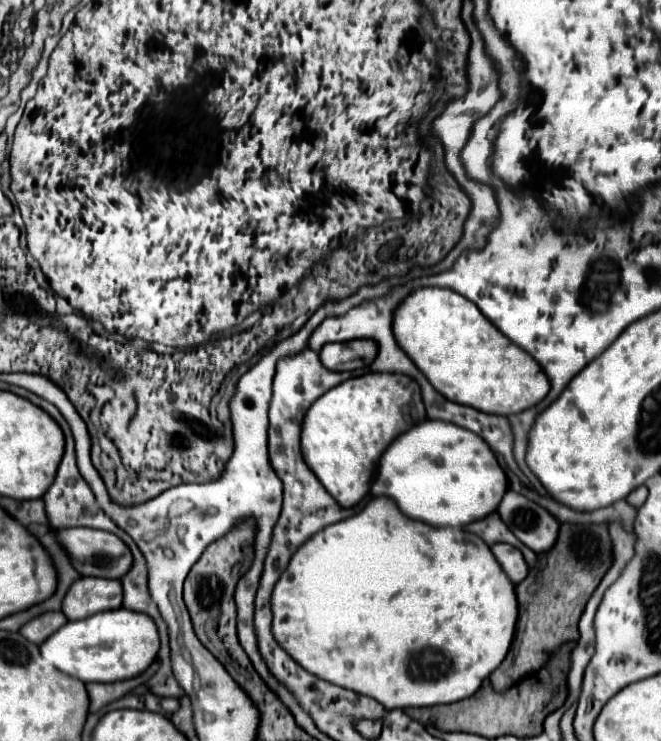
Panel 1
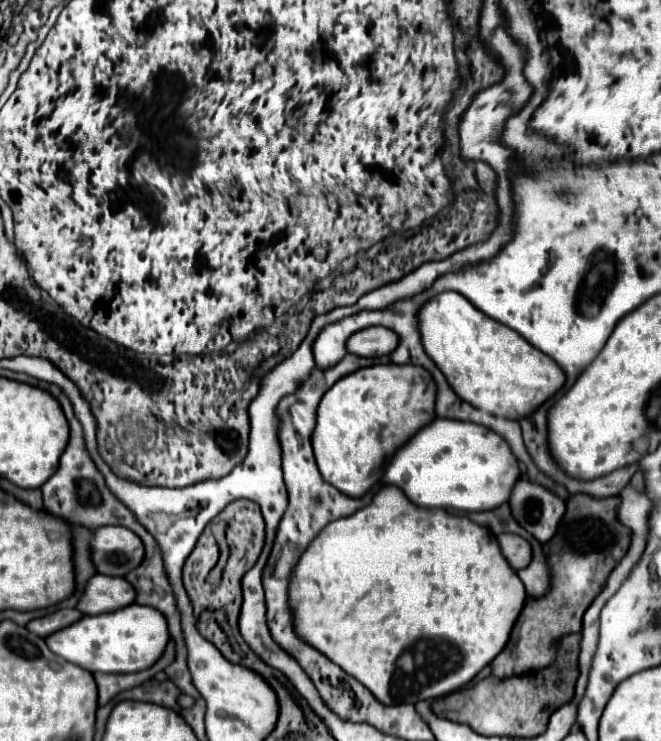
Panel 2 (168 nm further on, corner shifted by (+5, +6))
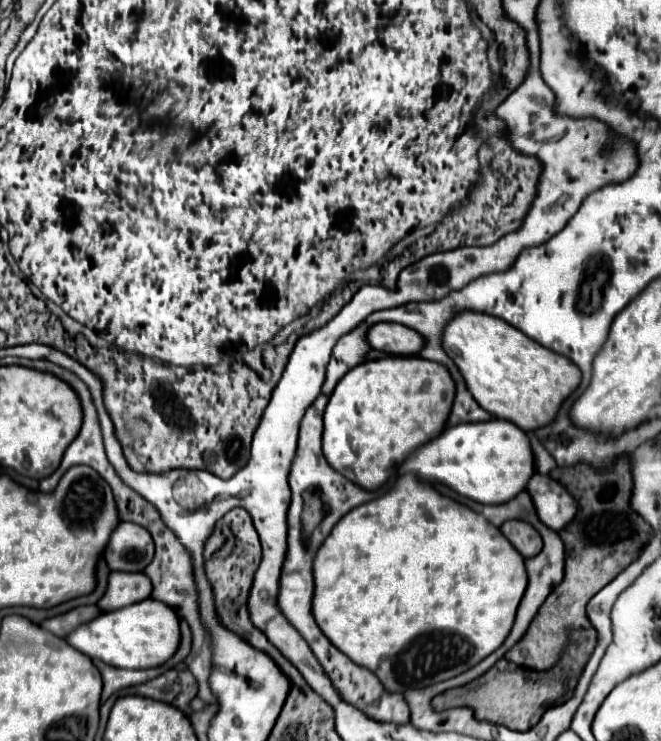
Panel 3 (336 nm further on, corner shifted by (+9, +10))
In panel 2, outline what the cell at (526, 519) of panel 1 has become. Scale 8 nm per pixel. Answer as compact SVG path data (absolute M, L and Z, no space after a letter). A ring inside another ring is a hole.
M518 481L514 485L508 505L518 525L534 535L540 543L546 543L554 537L566 511L566 505L560 497L530 481Z

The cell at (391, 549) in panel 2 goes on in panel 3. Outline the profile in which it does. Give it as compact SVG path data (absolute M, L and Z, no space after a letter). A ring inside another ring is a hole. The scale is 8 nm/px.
M406 473L386 495L352 509L334 525L332 533L316 553L314 583L316 583L316 591L314 591L312 611L324 635L354 663L368 667L372 673L376 673L382 685L386 687L386 691L404 693L406 689L422 689L422 687L452 679L468 671L476 663L480 663L492 651L496 651L512 629L518 603L528 585L528 577L526 577L524 557L514 549L514 545L510 545L510 541L506 541L506 537L500 533L498 527L490 525L490 521L486 521L480 513L474 513L470 507L438 493L432 485L424 485L424 481L418 481L414 473Z

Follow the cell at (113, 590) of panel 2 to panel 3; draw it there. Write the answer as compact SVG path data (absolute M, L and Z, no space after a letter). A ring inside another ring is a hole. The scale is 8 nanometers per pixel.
M111 571L108 577L108 591L98 601L98 607L102 611L114 611L130 603L144 601L146 597L150 597L150 593L150 577L146 577L144 573Z

